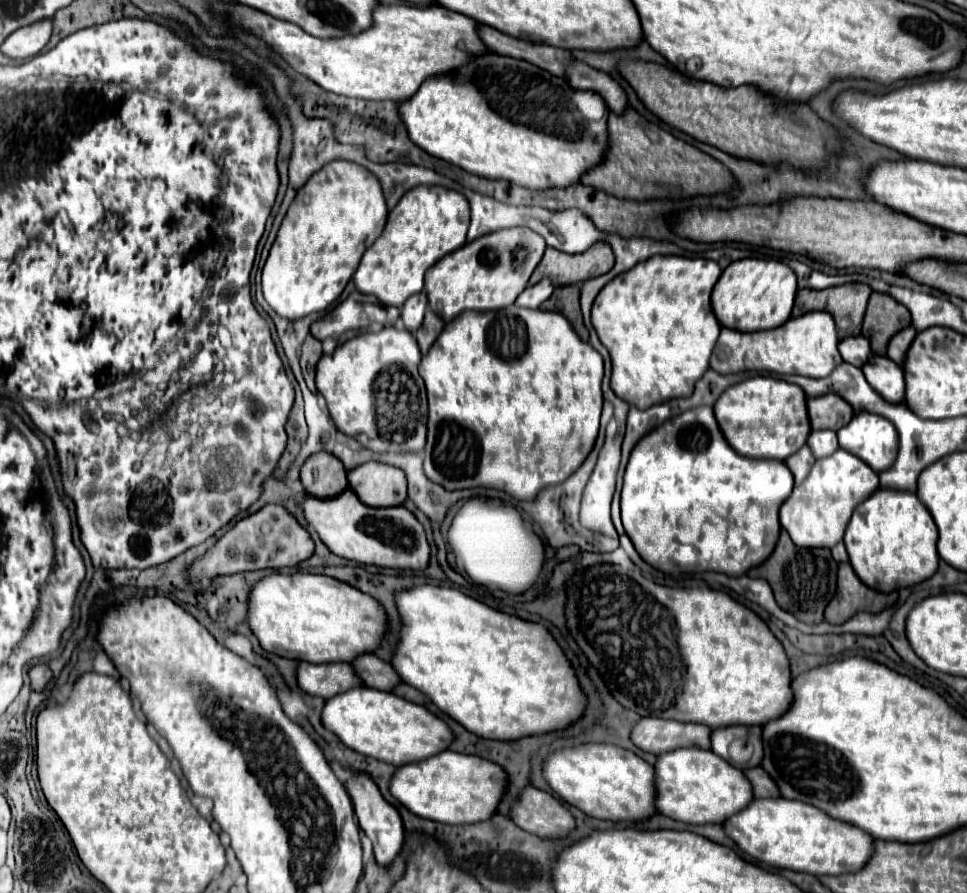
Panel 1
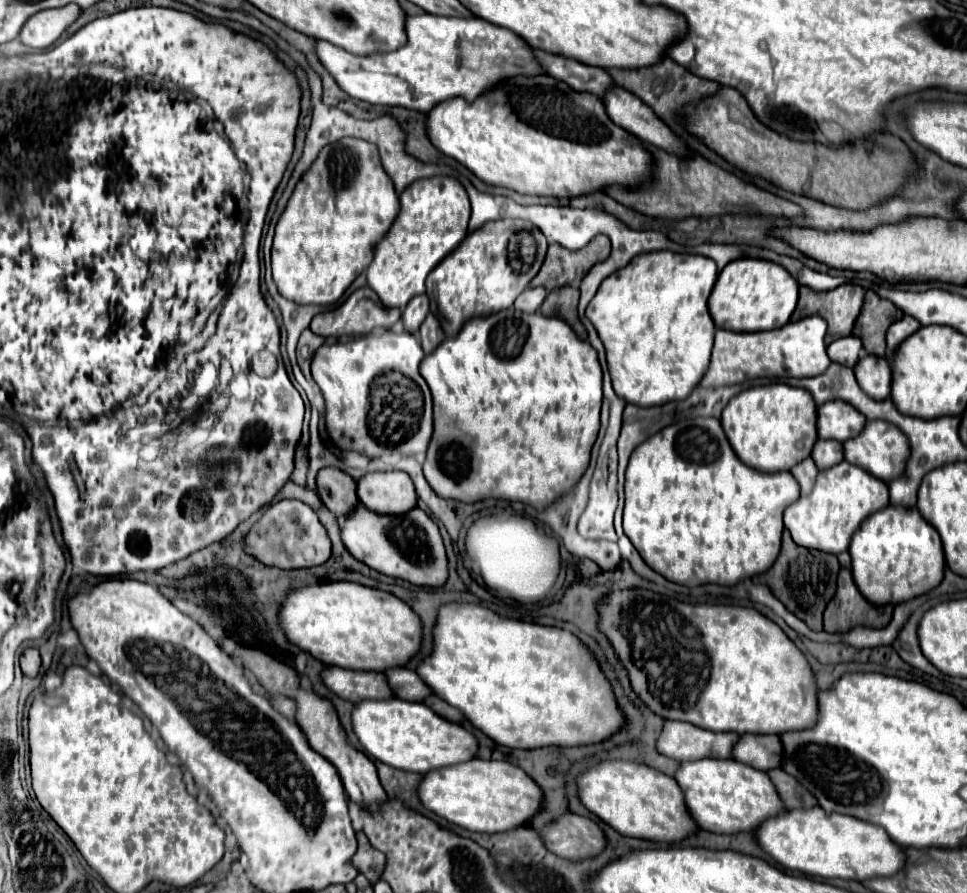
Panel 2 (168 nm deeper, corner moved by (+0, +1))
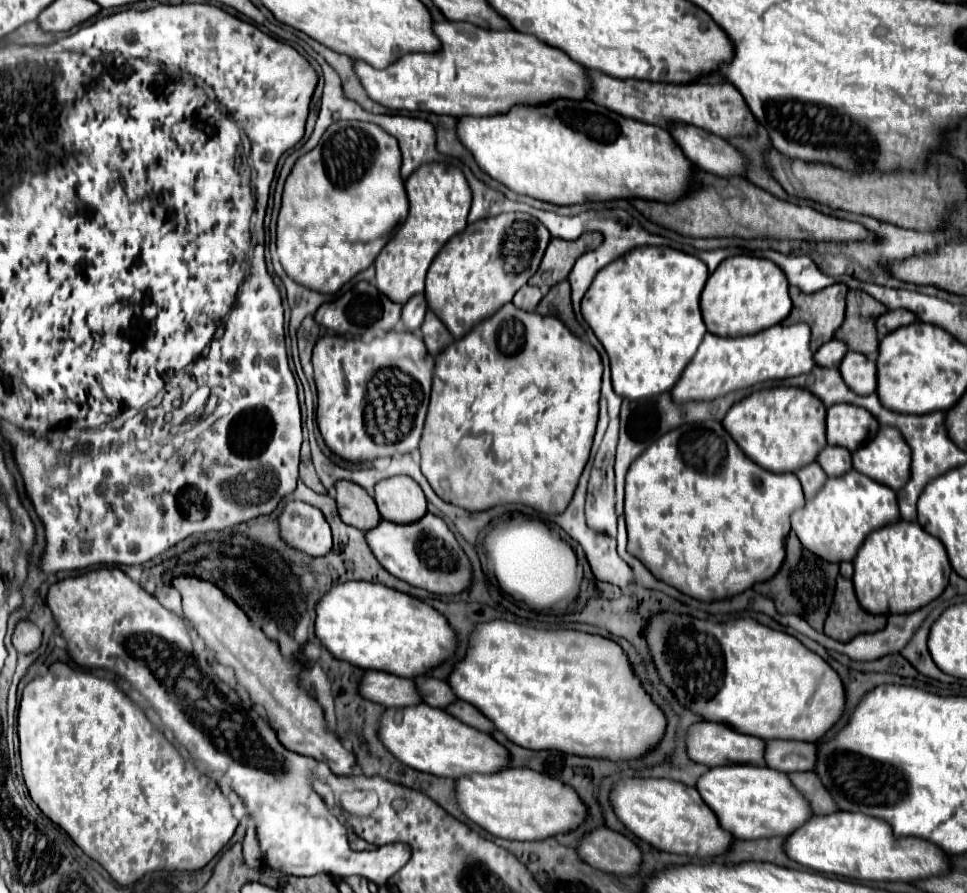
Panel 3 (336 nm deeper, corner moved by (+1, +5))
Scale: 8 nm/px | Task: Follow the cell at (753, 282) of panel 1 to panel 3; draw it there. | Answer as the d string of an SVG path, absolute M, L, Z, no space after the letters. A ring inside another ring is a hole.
M747 255L729 257L711 273L701 295L701 311L707 329L721 337L759 333L761 329L781 323L789 315L791 299L787 277L769 259Z

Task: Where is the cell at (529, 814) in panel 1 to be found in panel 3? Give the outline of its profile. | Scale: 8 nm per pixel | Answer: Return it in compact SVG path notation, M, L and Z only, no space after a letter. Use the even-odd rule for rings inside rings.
M597 827L579 837L577 855L591 867L617 875L631 875L641 863L639 847L609 827Z

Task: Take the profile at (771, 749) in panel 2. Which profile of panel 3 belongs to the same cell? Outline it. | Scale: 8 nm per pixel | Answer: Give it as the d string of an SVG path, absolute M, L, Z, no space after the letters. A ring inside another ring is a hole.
M765 741L765 763L771 769L793 773L793 771L811 771L813 757L817 757L817 747L805 741Z

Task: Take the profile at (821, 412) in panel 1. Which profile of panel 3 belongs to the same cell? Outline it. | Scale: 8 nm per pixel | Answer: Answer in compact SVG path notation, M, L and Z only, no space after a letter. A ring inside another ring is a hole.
M837 403L827 407L827 441L849 451L865 445L877 431L877 419L863 407L851 403Z

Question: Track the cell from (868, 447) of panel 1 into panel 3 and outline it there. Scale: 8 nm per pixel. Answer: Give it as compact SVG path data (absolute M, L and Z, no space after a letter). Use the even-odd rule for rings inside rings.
M881 425L879 431L853 453L853 467L873 481L901 489L909 479L911 449L897 427Z

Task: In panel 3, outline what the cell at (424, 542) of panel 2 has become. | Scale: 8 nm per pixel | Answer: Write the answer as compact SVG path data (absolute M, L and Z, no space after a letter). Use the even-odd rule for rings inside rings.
M425 513L419 521L413 523L393 523L381 519L377 527L365 531L365 539L375 559L397 579L407 581L413 587L427 589L437 595L459 593L469 585L471 563L447 523L433 513Z

